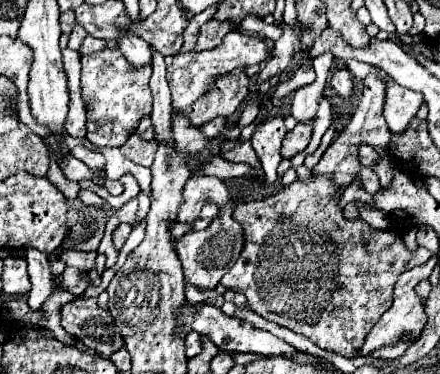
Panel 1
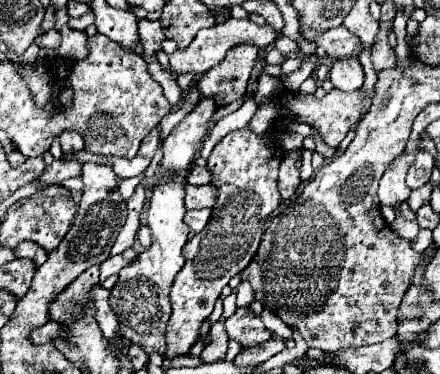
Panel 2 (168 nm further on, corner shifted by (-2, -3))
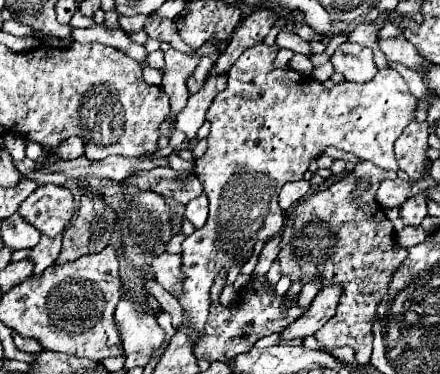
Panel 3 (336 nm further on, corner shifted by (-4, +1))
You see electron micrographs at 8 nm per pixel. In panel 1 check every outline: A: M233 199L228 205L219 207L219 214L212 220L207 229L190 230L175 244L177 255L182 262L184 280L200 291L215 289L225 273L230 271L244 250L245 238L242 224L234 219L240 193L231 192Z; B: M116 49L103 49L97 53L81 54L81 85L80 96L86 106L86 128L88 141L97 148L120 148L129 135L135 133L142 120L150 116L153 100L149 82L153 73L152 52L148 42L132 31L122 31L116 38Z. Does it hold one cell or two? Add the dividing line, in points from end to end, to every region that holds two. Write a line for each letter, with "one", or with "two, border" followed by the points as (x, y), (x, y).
A: one
B: two, border (117, 47), (121, 54), (133, 65), (150, 64)

